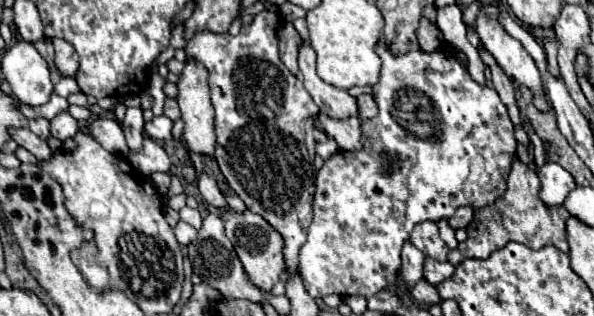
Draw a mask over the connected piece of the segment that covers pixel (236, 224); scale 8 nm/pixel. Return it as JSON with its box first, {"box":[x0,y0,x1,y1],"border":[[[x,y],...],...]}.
{"box":[218,206,284,292],"border":[[[220,206],[218,212],[220,212],[220,218],[224,220],[226,236],[230,238],[230,242],[244,266],[244,272],[248,274],[248,280],[262,292],[270,292],[272,286],[280,280],[280,274],[284,272],[284,260],[282,260],[284,240],[282,240],[282,236],[262,216],[258,216],[250,210],[244,210],[244,214],[236,214],[236,210],[232,210],[228,206]]]}

